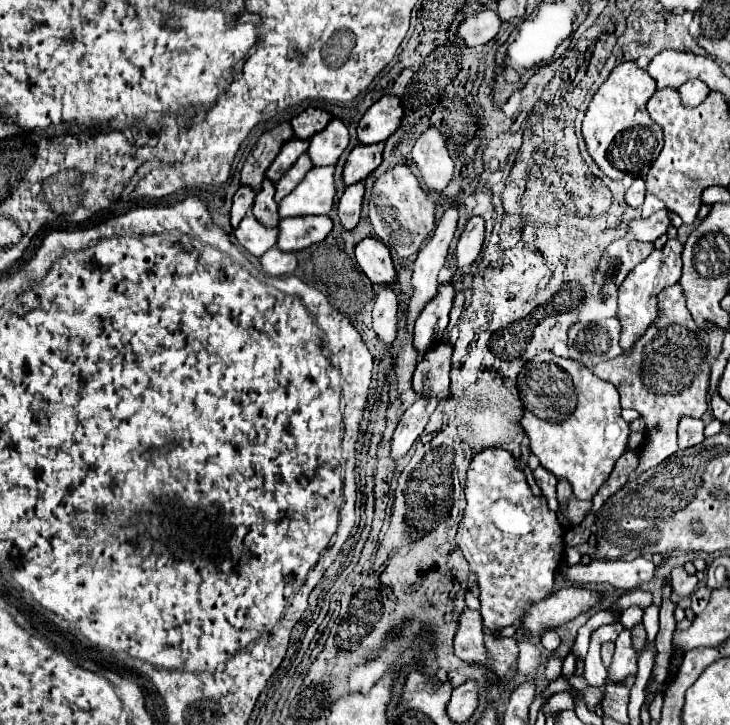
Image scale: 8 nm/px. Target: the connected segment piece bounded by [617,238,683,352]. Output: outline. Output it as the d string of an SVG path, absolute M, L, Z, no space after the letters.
M677 238L669 240L665 244L663 250L653 250L649 254L647 260L643 260L637 270L629 272L627 278L623 280L621 288L619 288L619 304L617 304L617 318L621 322L621 348L623 352L629 352L633 348L633 344L637 342L637 338L641 338L645 334L645 330L651 326L651 322L657 318L657 302L653 298L657 298L657 294L679 282L681 278L681 252L683 246Z

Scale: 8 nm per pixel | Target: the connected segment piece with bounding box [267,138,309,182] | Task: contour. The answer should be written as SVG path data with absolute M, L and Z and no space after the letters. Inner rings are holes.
M291 138L289 142L285 142L279 156L275 158L275 162L267 168L267 176L271 178L271 182L279 182L279 178L297 162L297 158L303 152L307 152L307 148L309 148L309 140Z

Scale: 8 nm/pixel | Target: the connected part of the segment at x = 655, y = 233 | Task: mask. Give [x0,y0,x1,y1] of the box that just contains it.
[627,210,669,242]

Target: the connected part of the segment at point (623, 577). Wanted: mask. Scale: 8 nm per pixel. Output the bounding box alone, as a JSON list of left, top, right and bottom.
[561,556,655,590]

